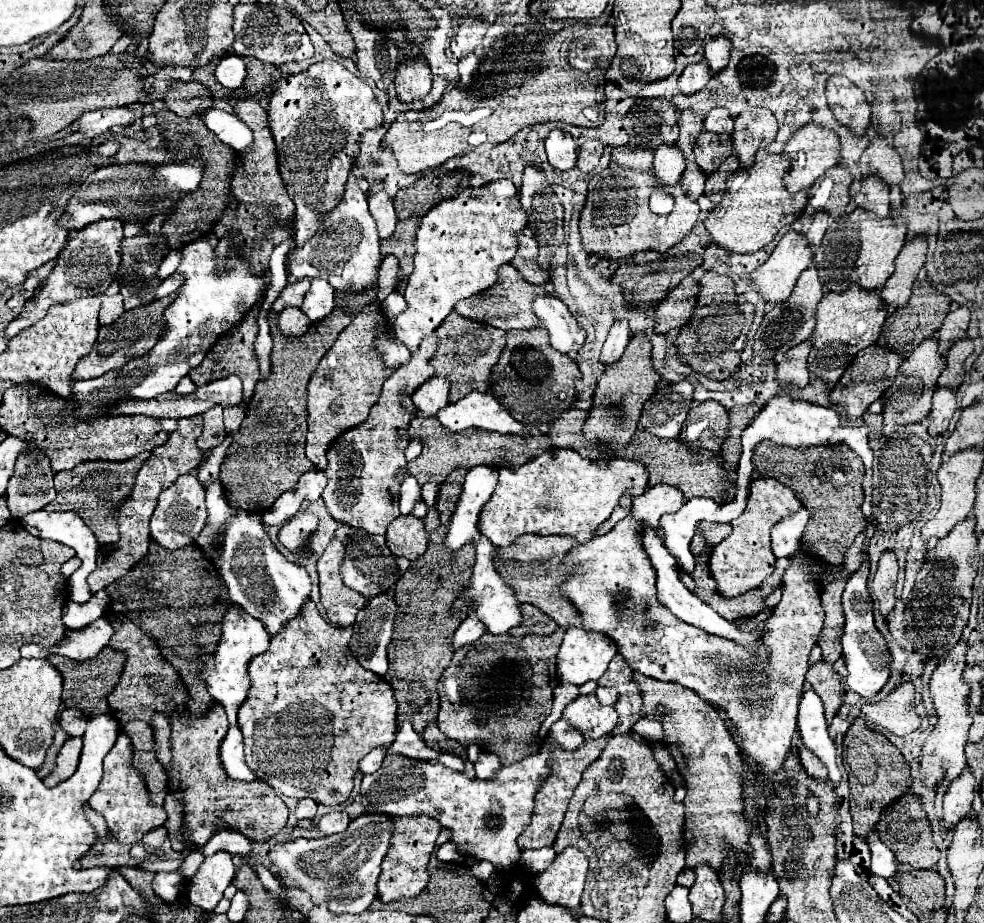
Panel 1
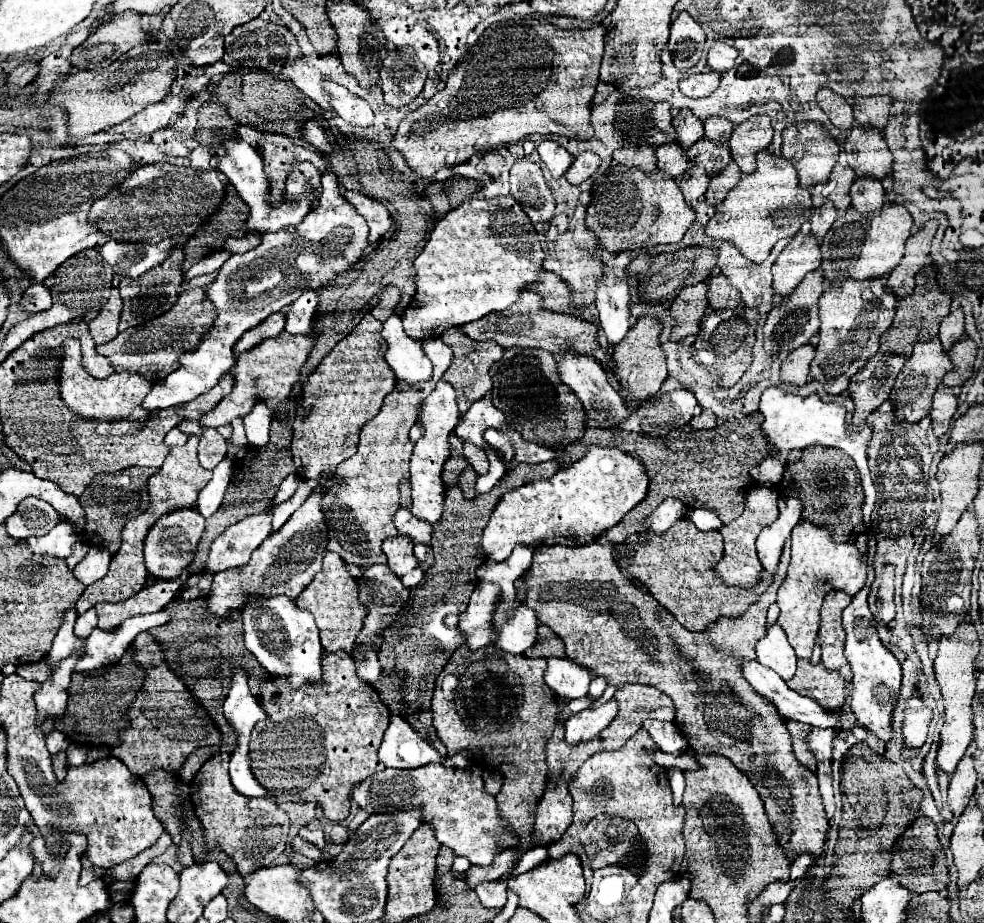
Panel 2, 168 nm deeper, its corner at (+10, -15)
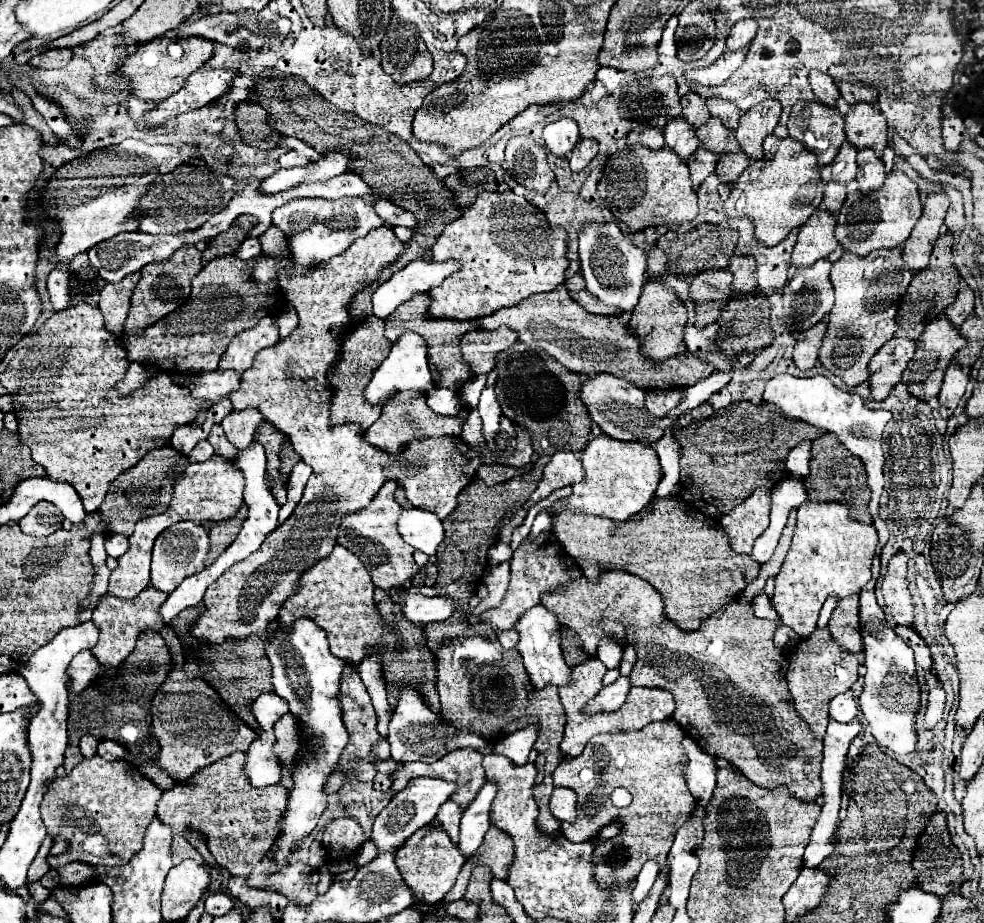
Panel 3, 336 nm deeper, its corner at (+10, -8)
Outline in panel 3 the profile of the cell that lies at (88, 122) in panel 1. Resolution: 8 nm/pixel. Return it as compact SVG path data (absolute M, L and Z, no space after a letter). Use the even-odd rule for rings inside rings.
M212 68L206 74L204 72L192 74L188 78L188 84L184 84L180 92L168 96L160 104L160 108L146 114L148 124L156 128L170 116L178 116L178 114L202 108L212 100L218 100L230 90L236 74L238 74L238 68Z

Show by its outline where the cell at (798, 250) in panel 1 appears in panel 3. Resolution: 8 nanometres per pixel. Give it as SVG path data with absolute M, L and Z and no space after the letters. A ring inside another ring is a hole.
M816 210L808 218L808 222L800 228L798 242L792 252L792 266L812 266L816 260L826 258L830 252L838 248L838 240L834 236L836 216L828 210Z

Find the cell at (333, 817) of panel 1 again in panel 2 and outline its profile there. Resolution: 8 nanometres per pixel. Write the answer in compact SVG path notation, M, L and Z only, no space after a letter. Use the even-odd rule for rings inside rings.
M334 825L332 831L330 831L330 839L332 839L332 843L344 845L344 843L348 841L348 837L350 837L350 831L348 831L346 827L342 827L342 825Z

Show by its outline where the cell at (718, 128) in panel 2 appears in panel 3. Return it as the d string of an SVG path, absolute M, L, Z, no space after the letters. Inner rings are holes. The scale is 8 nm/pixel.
M712 96L706 100L708 110L712 112L712 116L718 116L726 128L736 130L738 128L738 118L740 118L740 108L728 100L722 100L718 96Z

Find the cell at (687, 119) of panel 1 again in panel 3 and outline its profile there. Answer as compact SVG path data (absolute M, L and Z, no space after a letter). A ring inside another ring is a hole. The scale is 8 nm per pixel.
M692 90L688 94L684 94L682 96L682 118L688 120L688 124L694 124L694 128L704 124L710 118L704 98Z

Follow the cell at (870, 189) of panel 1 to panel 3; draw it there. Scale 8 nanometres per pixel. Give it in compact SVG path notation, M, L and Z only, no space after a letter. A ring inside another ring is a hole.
M870 148L860 150L858 152L858 174L856 174L856 182L860 186L862 192L868 192L872 188L880 188L880 184L884 184L884 162L880 156L876 156L876 152L872 152Z

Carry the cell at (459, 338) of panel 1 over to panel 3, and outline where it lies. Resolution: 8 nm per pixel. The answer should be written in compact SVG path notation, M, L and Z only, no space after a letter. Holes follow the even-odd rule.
M500 326L498 330L476 330L462 336L462 356L474 374L488 374L496 364L496 354L508 350L516 338L518 334L506 326Z

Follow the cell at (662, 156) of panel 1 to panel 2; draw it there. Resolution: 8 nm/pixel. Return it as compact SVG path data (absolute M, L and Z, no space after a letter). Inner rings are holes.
M668 143L668 145L660 145L656 149L656 171L670 175L672 179L678 179L688 167L690 167L690 159L686 155L686 151L682 151L678 147L678 143Z

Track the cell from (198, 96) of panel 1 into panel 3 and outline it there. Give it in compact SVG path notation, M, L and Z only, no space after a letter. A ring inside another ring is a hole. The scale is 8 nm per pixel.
M244 102L236 106L236 124L248 146L274 150L280 140L280 132L268 124L268 114L262 106Z

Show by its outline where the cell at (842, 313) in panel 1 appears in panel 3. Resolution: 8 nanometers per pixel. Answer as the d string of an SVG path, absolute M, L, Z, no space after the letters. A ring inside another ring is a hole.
M880 248L878 252L870 252L866 256L856 256L852 252L844 252L842 258L838 262L834 262L830 280L834 284L836 302L828 314L828 332L826 332L824 344L820 348L820 362L824 368L828 368L834 376L842 378L848 386L858 386L870 378L868 364L870 364L872 356L894 336L896 312L898 312L900 300L902 300L912 276L914 276L914 272L902 262L900 248Z

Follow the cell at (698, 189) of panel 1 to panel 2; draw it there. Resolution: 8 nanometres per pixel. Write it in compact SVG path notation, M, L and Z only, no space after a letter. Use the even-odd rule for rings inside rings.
M690 165L688 171L686 171L676 183L678 183L680 191L684 193L684 201L690 205L692 201L700 199L700 197L706 193L708 181L710 181L710 179L708 179L706 171L700 171L700 167Z

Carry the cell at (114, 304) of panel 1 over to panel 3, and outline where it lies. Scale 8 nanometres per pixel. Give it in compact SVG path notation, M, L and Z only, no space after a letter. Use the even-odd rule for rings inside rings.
M136 272L132 276L126 276L118 284L106 284L102 288L98 308L106 320L108 332L122 334L124 320L126 320L128 308L130 308L130 296L132 296L138 280L140 280L140 274Z

